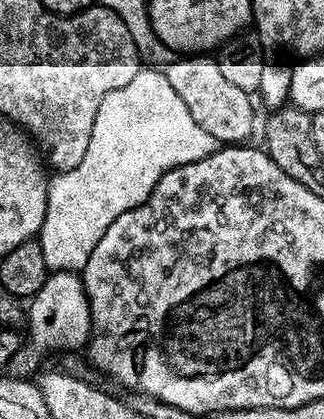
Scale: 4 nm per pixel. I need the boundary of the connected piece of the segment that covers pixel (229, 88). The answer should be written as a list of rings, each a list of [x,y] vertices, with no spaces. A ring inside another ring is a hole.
[[[180,56],[177,58],[180,58],[177,62],[172,60],[167,63],[166,73],[170,80],[170,88],[174,88],[174,92],[178,92],[178,96],[182,96],[182,104],[186,104],[186,108],[190,108],[190,116],[194,116],[194,120],[198,120],[198,124],[202,124],[202,128],[206,128],[206,132],[210,132],[210,136],[214,136],[217,143],[247,143],[251,139],[248,137],[252,134],[252,125],[256,122],[255,116],[252,115],[253,99],[246,92],[242,92],[242,88],[229,84],[223,78],[222,71],[218,69],[218,64],[211,57]]]

